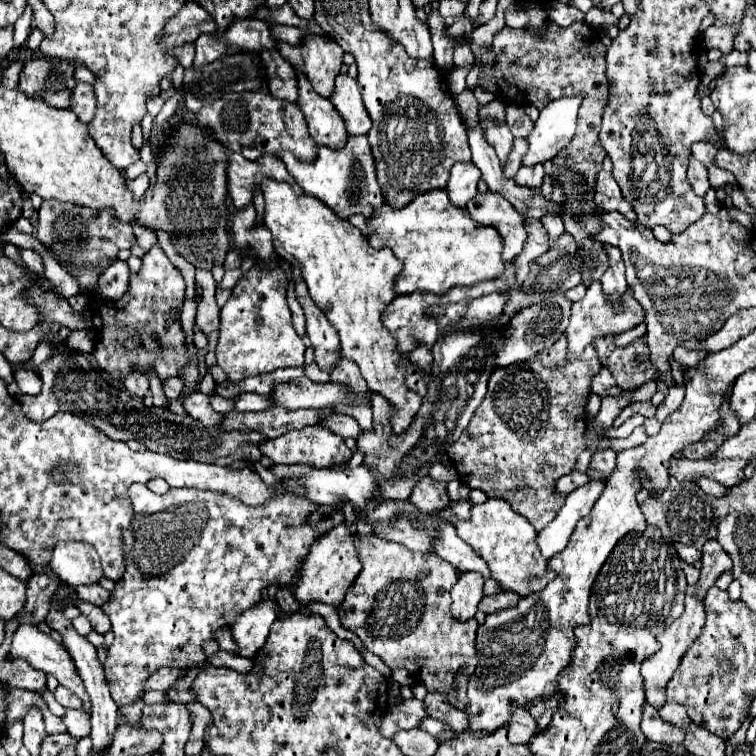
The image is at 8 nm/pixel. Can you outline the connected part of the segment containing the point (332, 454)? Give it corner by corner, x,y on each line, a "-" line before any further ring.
306,426
302,430
290,430
278,438
268,438
260,442
260,452
268,456
274,464
306,464
312,468
330,468
352,456
344,438
322,426

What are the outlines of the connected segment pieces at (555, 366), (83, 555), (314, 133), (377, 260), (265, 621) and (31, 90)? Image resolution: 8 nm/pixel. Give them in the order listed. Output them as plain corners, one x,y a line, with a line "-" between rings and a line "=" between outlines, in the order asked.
562,336
536,358
512,366
492,372
484,402
464,434
448,448
448,456
466,486
506,500
514,512
542,530
564,504
564,496
554,494
554,482
574,470
576,458
584,450
584,406
590,382
602,364
592,346
586,346
582,358
568,360
566,338
=
58,542
52,550
50,568
70,586
94,584
102,576
96,550
84,542
=
298,72
298,106
306,116
310,136
314,138
316,144
340,146
340,142
344,142
348,132
338,110
332,106
328,98
316,94
308,78
304,78
304,74
300,72
=
262,178
260,188
266,200
264,224
274,236
274,252
300,270
312,300
340,334
342,354
358,364
368,388
388,398
394,406
392,428
400,434
422,404
422,398
404,384
406,362
416,362
424,372
432,364
432,354
426,346
418,346
408,358
398,354
396,340
380,322
382,310
396,296
392,284
400,272
400,262
388,248
372,248
356,226
338,218
322,200
306,194
296,198
288,182
=
274,598
260,600
256,606
244,610
244,614
240,614
240,618
236,620
236,626
232,628
232,636
238,642
238,654
252,658
252,654
256,654
264,646
274,620
276,620
=
38,56
26,62
20,74
20,88
28,90
28,94
40,94
52,106
70,108
70,92
74,86
74,66
58,58

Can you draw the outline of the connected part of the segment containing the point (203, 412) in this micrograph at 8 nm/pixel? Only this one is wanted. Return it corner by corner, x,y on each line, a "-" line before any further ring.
194,392
190,394
188,398
184,398
182,402
186,414
190,414
192,418
200,420
202,424
208,424
208,426
216,426
216,422
220,420
222,414
216,414
212,408
210,408
210,402
208,402
208,396
202,394
202,392

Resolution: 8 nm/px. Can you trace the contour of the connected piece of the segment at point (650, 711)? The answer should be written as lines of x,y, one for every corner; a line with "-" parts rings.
644,704
644,716
642,716
642,734
646,736
646,740
650,742
658,742
658,744
680,744
684,740
684,730
674,728
672,724
664,722
658,716
658,710
652,708
650,704

